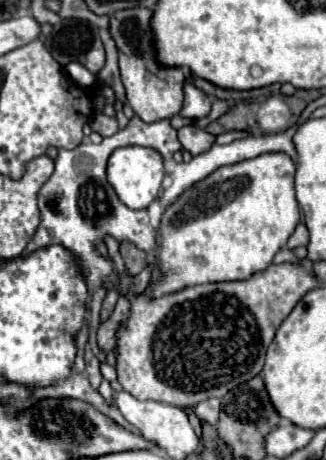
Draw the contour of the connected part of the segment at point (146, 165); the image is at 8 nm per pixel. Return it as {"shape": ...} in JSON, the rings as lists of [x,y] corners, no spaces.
{"shape":[[[120,147],[116,149],[110,159],[108,159],[108,181],[116,189],[120,201],[128,205],[130,209],[148,209],[152,201],[158,199],[160,189],[162,189],[162,179],[166,175],[164,171],[164,159],[156,149],[144,149],[144,147]]]}

